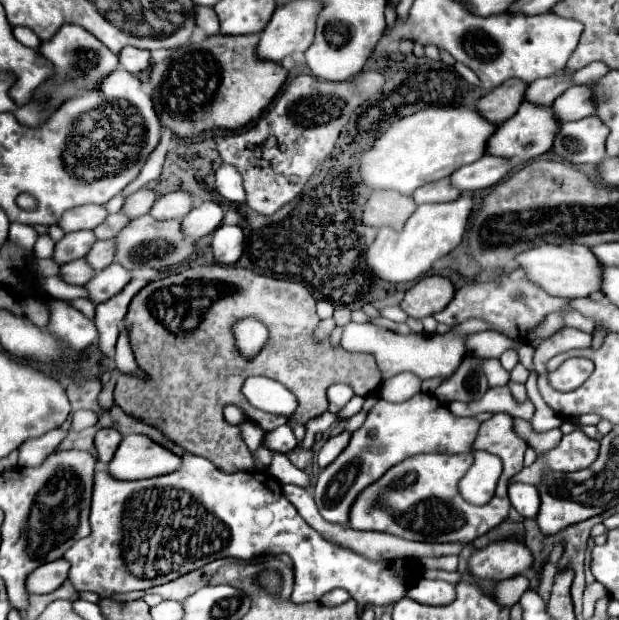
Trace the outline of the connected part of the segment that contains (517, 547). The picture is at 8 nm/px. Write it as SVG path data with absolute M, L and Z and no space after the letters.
M514 539L496 541L484 549L478 549L470 557L468 571L480 579L508 579L526 575L532 589L538 585L536 571L532 569L532 553L524 547L524 543Z

